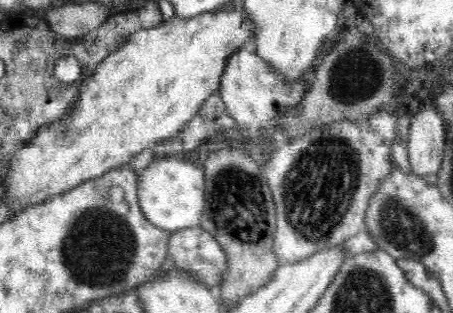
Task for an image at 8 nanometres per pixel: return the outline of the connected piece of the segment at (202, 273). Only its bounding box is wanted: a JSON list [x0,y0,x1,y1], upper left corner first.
[169,225,228,290]

